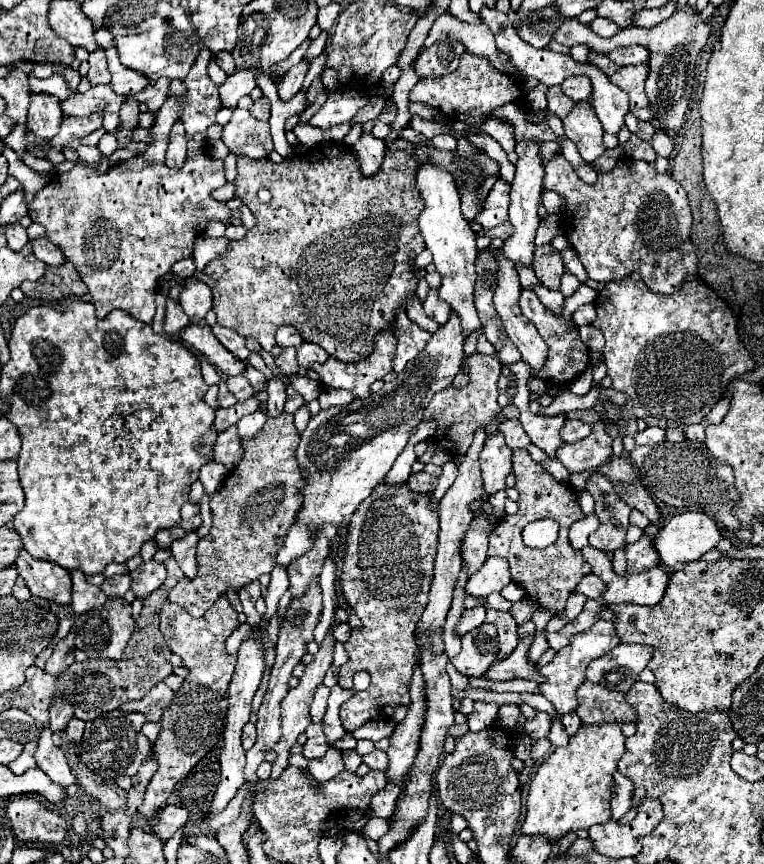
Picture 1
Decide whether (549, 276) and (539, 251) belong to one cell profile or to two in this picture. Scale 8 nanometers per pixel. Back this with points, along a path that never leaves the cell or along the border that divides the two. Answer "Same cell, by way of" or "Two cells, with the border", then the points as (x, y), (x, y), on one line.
Same cell, by way of (539, 260)

